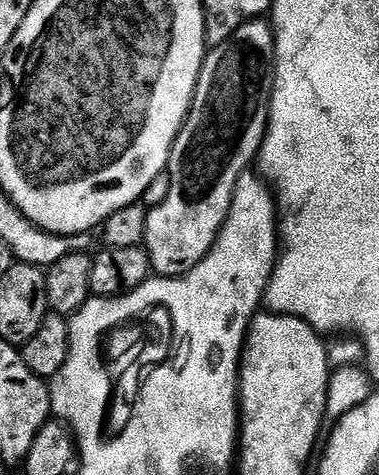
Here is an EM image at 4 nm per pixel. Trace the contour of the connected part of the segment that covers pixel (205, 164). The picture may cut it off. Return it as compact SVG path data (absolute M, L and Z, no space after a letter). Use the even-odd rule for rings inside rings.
M265 19L248 21L232 38L207 51L194 104L174 143L172 164L178 167L174 181L166 197L146 214L144 247L158 276L186 275L218 241L240 174L259 155L270 121L273 93L274 29ZM230 128L238 128L235 140L230 140Z

